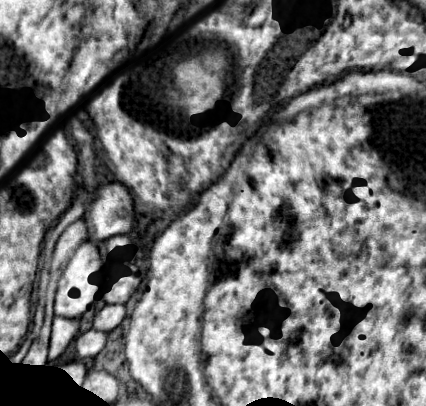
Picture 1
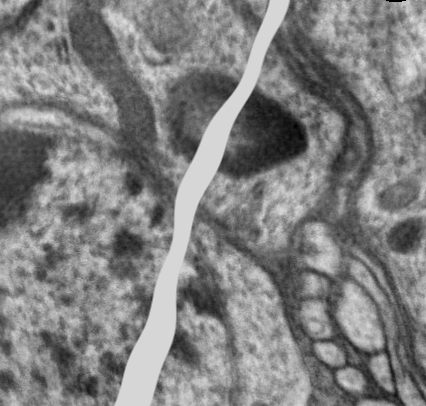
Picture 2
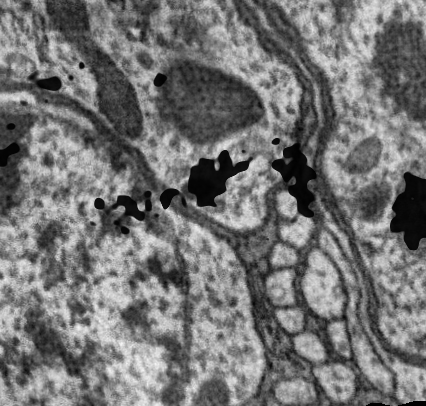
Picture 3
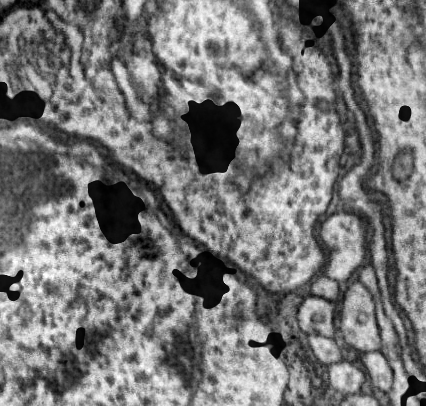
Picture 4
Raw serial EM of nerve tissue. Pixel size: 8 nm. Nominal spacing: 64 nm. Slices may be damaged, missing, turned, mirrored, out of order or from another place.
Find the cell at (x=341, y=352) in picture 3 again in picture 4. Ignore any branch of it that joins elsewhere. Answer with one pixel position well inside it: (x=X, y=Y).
(x=381, y=375)

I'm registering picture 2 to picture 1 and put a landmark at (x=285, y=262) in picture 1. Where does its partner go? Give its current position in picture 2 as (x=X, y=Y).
(x=127, y=287)

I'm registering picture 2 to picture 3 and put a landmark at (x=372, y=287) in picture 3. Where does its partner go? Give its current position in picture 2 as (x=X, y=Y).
(x=413, y=321)

